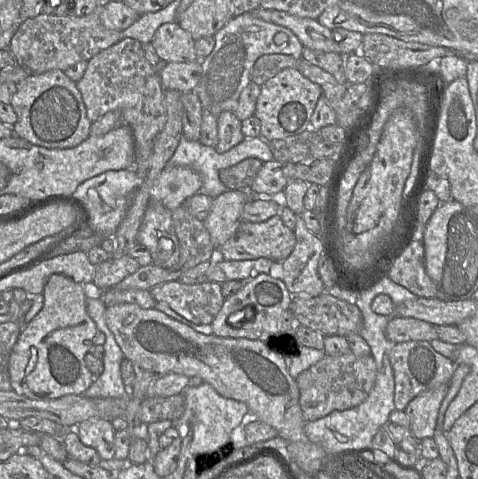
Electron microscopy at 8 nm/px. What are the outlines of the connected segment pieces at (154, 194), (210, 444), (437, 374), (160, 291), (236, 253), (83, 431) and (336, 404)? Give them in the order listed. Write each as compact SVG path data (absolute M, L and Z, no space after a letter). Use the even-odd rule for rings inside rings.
M167 165L151 187L150 199L173 211L196 194L201 186L201 176L192 169Z
M203 382L199 386L188 386L183 392L183 395L185 399L185 411L182 417L177 422L174 422L174 425L177 427L179 431L179 436L180 436L181 429L185 429L186 431L190 430L192 439L191 439L189 449L192 455L200 453L200 454L209 454L207 456L211 457L213 453L216 452L218 453L221 450L226 450L226 449L234 450L246 446L254 446L257 449L260 447L267 446L267 447L275 447L280 450L286 450L288 446L288 442L280 436L276 436L272 439L259 442L253 445L249 445L246 439L244 426L247 422L247 419L249 417L252 417L252 415L249 412L247 405L240 401L224 398L210 384Z
M427 341L396 343L390 351L389 359L395 381L394 404L399 411L404 411L417 395L449 384L456 369L455 362L437 352Z
M176 280L158 284L149 291L156 302L166 303L197 325L211 324L225 301L217 282L184 284Z
M277 214L263 222L241 221L232 237L217 249L217 258L235 261L263 257L282 262L295 243L294 230L286 227Z
M94 417L68 428L78 434L84 445L94 448L101 459L110 460L115 457L116 430L110 421Z
M352 352L341 356L325 355L295 379L305 420L314 421L335 410L343 411L358 406L373 389L376 377L377 366L372 355L358 357Z

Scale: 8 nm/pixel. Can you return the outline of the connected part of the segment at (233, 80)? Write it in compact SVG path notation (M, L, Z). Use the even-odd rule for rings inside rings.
M251 12L231 18L225 26L215 33L214 40L215 46L212 52L207 57L199 60L201 75L198 84L192 91L199 97L203 109L216 116L223 111L235 112L239 96L243 89L251 82L251 70L259 57L267 54L285 54L300 59L304 47L298 37L288 28L264 21ZM280 32L285 33L289 39L287 43L277 45L274 42L274 36Z

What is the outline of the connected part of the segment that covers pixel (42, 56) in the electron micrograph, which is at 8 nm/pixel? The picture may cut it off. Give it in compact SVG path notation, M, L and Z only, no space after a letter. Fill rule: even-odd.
M98 11L83 17L44 14L28 18L18 27L10 43L16 63L39 74L49 70L66 70L80 61L89 61L101 51L121 41L123 31L109 30L101 22Z

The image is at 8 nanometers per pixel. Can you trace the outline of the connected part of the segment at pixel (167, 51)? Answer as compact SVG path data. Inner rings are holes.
M177 21L162 24L155 32L151 43L163 63L198 61L195 40Z

